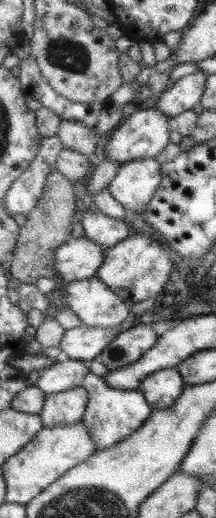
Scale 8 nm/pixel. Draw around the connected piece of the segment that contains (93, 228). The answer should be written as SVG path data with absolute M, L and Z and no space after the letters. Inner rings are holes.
M94 204L82 213L80 219L84 228L84 236L104 248L115 246L117 242L130 234L129 222L104 215Z

